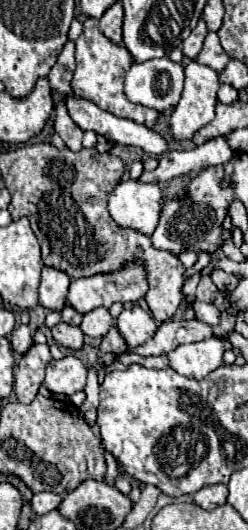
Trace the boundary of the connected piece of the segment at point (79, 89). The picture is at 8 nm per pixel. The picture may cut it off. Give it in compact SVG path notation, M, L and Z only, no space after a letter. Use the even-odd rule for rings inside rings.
M86 19L84 33L76 39L76 71L74 71L74 79L72 79L72 91L76 95L96 103L100 109L114 113L116 117L132 119L140 125L152 127L158 121L158 111L136 105L136 103L128 101L124 95L124 75L126 75L126 67L130 67L130 65L132 65L132 57L128 55L128 51L122 45L116 45L110 39L106 39L102 35L102 31L98 29L96 19Z

